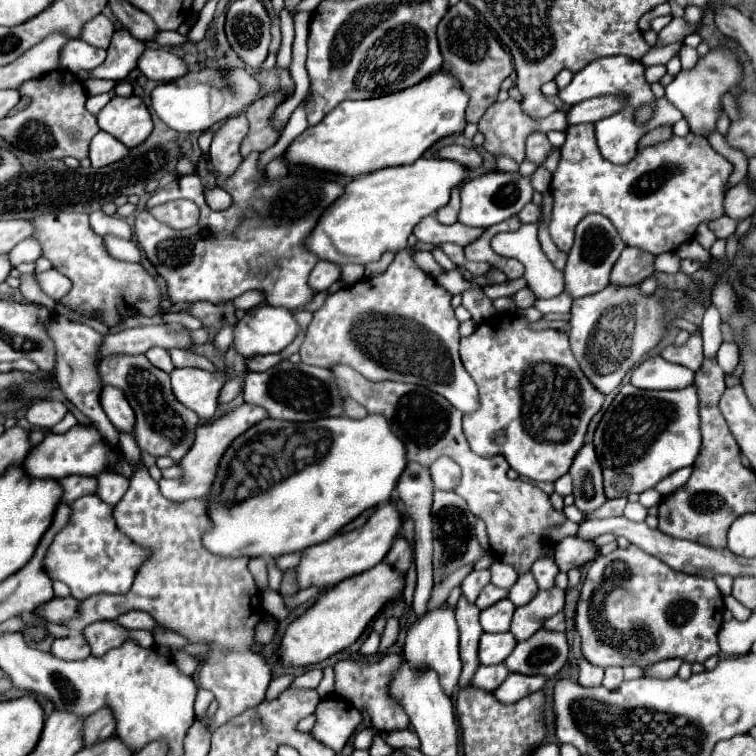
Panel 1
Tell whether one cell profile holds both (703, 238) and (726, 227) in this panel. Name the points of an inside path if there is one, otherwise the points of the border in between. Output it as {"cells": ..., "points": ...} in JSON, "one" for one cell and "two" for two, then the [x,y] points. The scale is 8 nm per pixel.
{"cells":"two","points":[[709,221],[709,228],[715,234],[717,239]]}

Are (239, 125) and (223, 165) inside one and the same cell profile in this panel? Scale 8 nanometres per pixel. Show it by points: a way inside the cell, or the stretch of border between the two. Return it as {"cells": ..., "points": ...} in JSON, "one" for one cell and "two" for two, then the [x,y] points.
{"cells":"one","points":[[218,151]]}

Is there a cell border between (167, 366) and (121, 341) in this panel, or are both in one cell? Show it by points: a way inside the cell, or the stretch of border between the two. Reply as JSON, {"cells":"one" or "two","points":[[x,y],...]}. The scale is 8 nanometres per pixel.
{"cells":"two","points":[[145,354],[146,352],[148,352],[148,350],[150,350],[150,348],[155,347],[167,348],[170,351]]}

